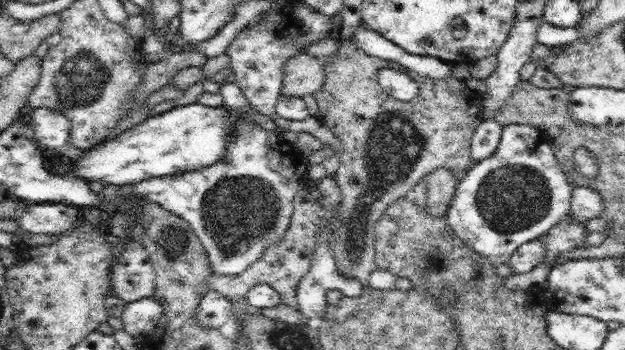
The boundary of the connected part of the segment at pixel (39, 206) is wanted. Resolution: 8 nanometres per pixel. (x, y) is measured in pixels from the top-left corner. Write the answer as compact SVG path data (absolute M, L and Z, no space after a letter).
M28 203L18 221L22 232L60 235L79 220L79 208L68 203Z

